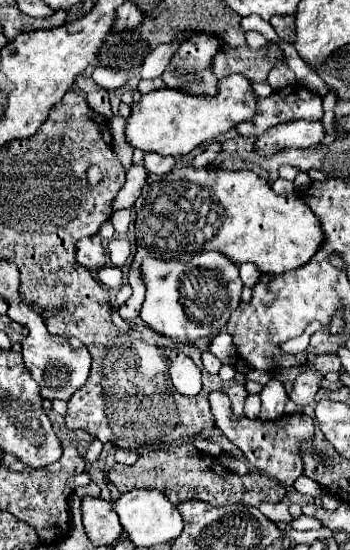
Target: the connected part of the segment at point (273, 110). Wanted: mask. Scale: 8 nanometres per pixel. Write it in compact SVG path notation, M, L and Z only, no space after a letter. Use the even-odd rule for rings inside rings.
M288 85L280 91L274 91L270 97L256 103L256 113L252 119L236 125L242 137L258 137L268 127L288 123L288 121L320 121L324 115L322 97L308 87Z

